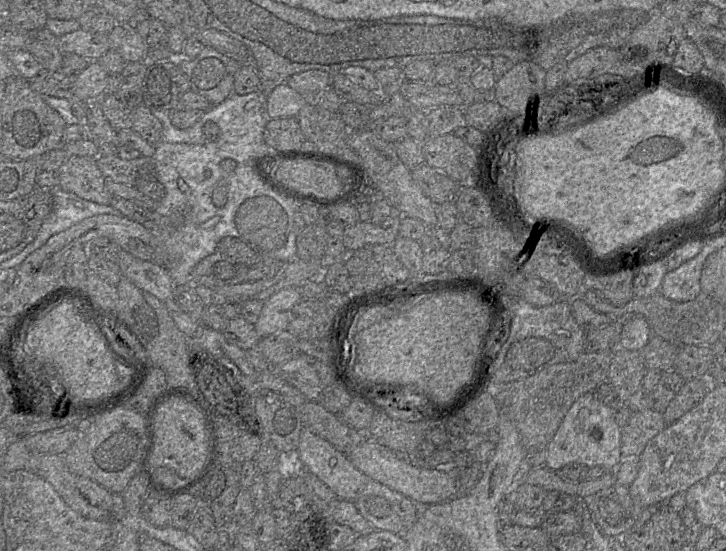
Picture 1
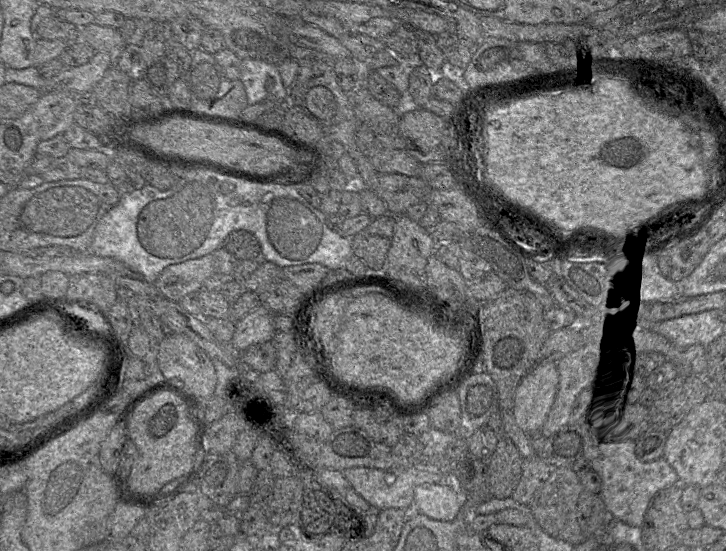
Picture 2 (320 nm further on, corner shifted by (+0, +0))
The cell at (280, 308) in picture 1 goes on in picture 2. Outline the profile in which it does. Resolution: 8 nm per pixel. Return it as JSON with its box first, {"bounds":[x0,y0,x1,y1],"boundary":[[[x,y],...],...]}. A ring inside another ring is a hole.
{"bounds":[231,305,276,351],"boundary":[[[262,305],[235,322],[235,332],[231,345],[238,351],[247,347],[271,341],[276,334],[273,314]]]}

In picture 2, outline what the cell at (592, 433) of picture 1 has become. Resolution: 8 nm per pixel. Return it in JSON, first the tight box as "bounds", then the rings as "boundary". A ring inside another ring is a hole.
{"bounds":[584,418,679,527],"boundary":[[[584,418],[584,425],[587,427],[585,455],[592,461],[595,470],[602,474],[601,497],[611,519],[641,527],[653,496],[658,491],[679,483],[676,471],[663,457],[651,462],[641,461],[635,453],[636,438],[611,432],[603,418]]]}

